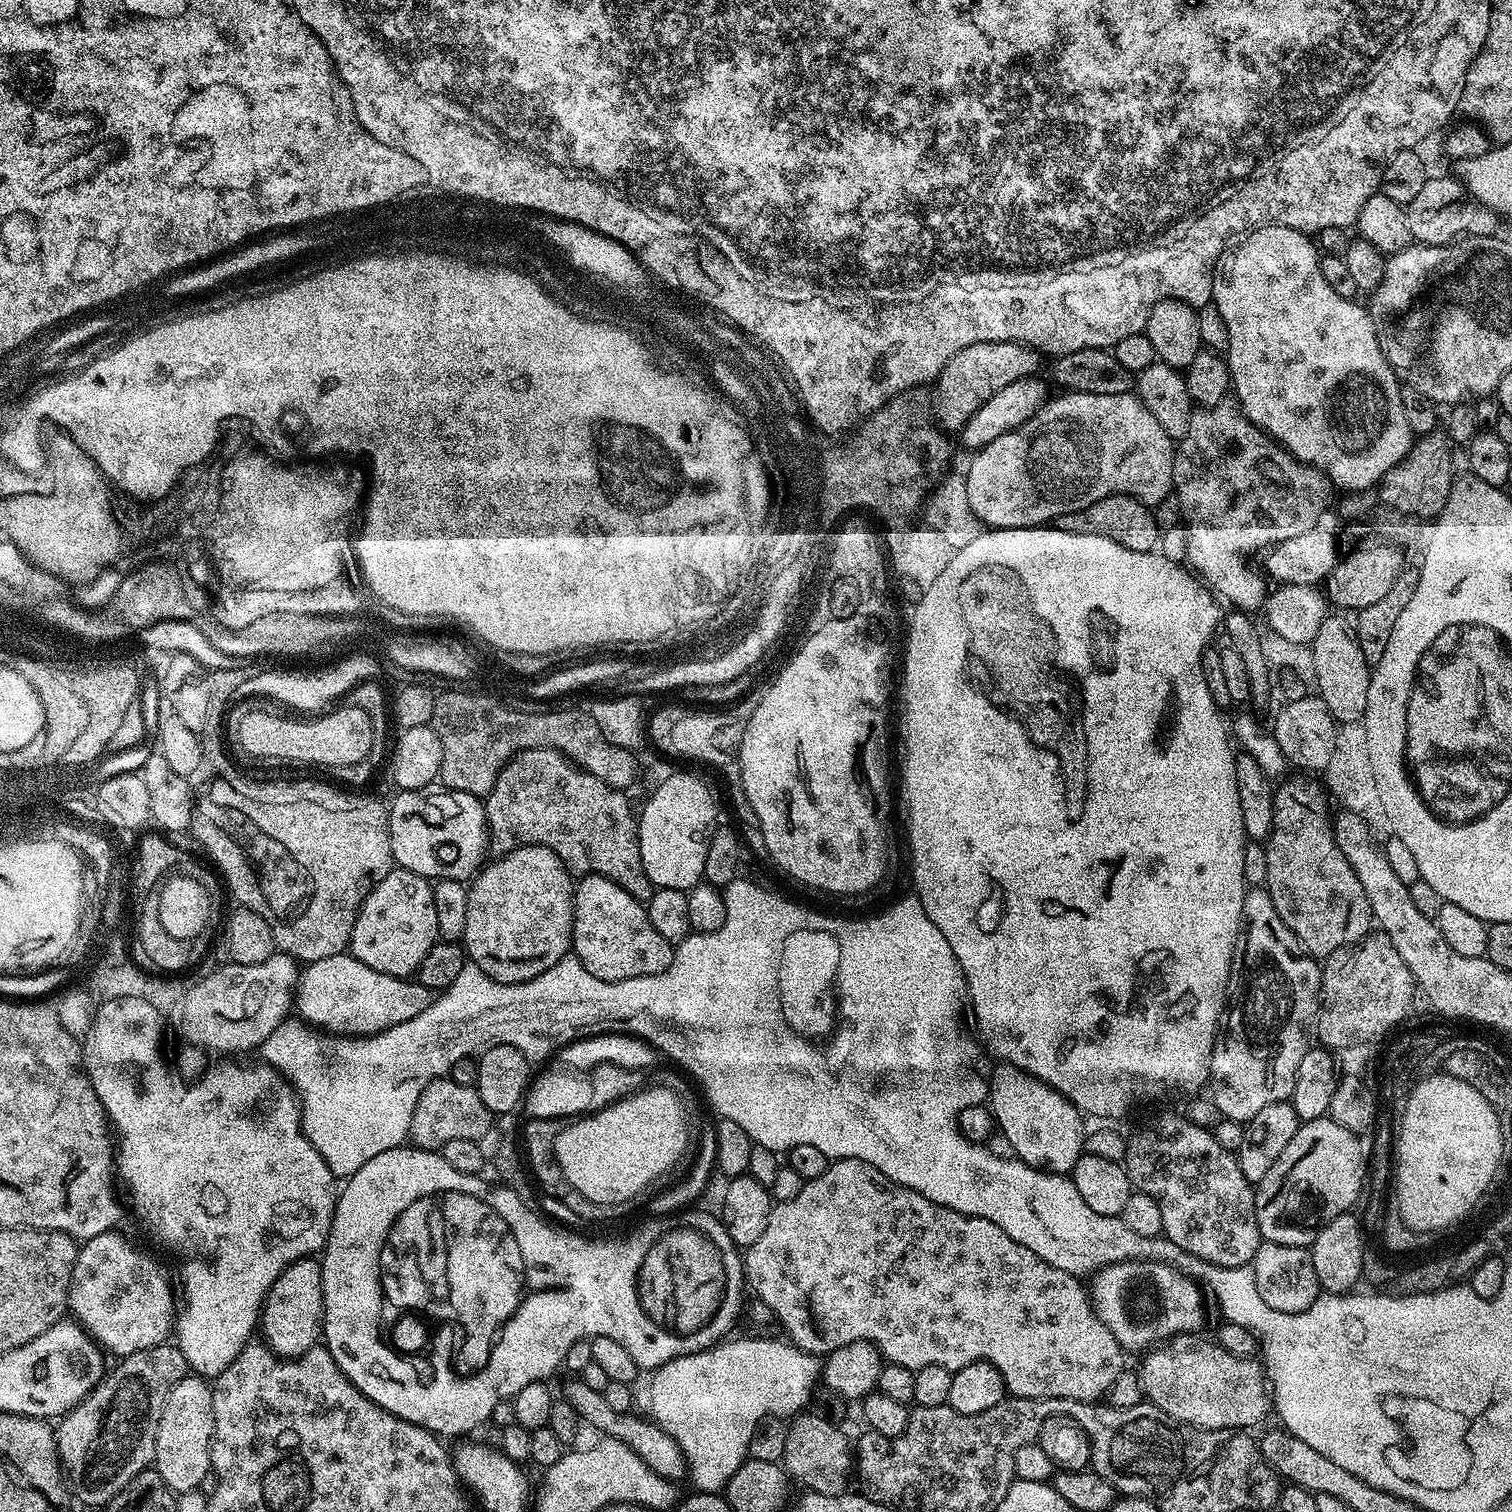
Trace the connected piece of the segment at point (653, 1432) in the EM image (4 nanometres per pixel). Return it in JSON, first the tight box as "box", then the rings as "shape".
{"box":[562,1378,685,1482],"shape":[[[579,1378],[568,1379],[572,1380],[565,1382],[562,1398],[570,1406],[574,1406],[574,1410],[587,1427],[589,1424],[590,1427],[597,1428],[600,1431],[599,1435],[601,1437],[620,1440],[626,1446],[630,1446],[652,1470],[667,1480],[678,1482],[681,1477],[685,1477],[684,1455],[678,1446],[678,1442],[666,1429],[661,1428],[651,1419],[639,1420],[636,1414],[610,1410],[610,1406],[606,1406],[606,1398],[603,1392],[590,1390],[590,1386],[586,1386],[586,1382]]]}

